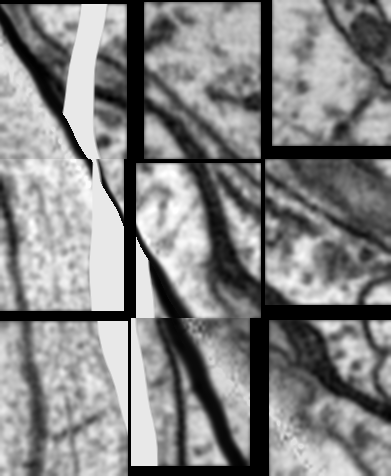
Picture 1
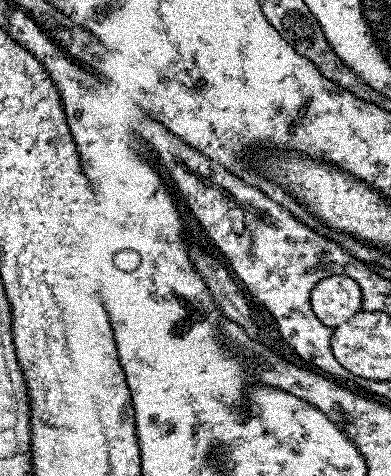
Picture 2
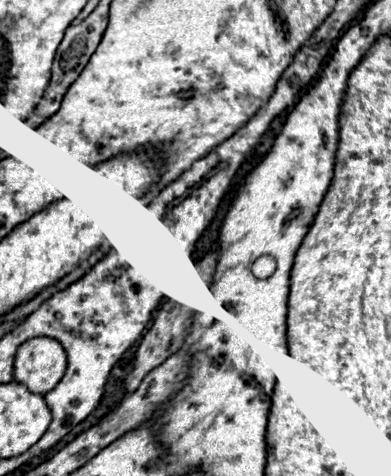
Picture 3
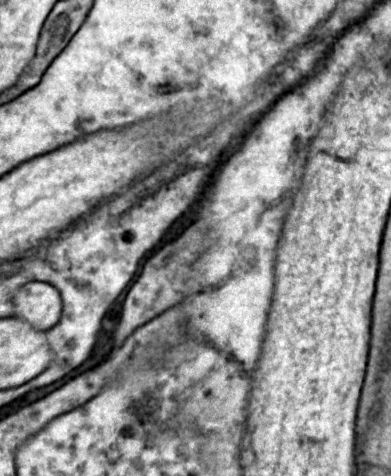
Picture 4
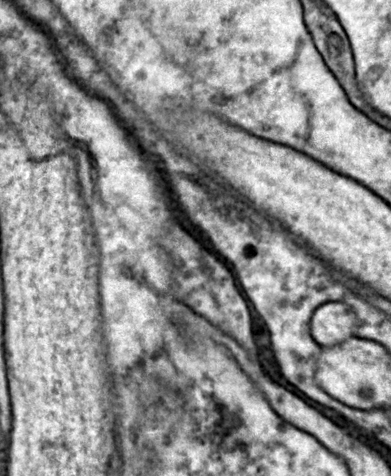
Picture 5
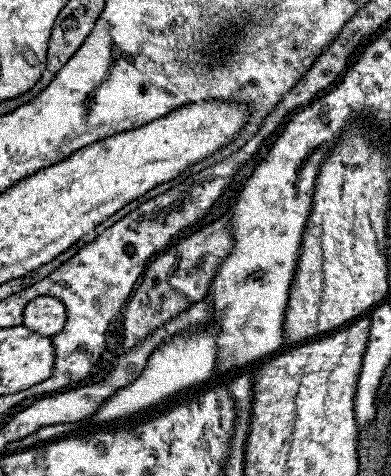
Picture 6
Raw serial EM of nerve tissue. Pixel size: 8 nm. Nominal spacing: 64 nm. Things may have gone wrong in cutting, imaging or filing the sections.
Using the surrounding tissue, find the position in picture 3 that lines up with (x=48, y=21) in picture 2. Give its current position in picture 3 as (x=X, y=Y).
(x=326, y=37)

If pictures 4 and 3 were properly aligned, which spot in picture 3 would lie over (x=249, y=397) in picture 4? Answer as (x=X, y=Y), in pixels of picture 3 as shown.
(x=273, y=424)

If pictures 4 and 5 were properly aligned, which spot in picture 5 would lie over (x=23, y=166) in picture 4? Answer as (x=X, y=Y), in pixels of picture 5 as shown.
(x=360, y=187)

